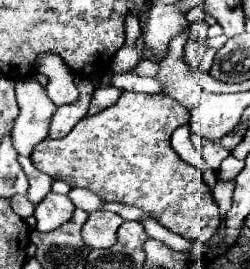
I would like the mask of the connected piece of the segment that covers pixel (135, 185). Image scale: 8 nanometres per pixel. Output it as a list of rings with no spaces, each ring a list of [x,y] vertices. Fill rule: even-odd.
[[[123,91],[117,104],[105,108],[97,116],[83,118],[65,138],[61,140],[43,140],[35,146],[31,160],[33,164],[49,174],[53,180],[63,180],[71,188],[85,188],[93,194],[101,196],[105,202],[119,202],[127,206],[141,208],[149,212],[161,226],[169,228],[171,232],[183,236],[191,242],[207,242],[215,228],[221,222],[221,214],[217,212],[217,204],[213,198],[211,188],[201,180],[201,172],[191,164],[183,162],[177,152],[171,148],[171,134],[181,124],[189,122],[189,112],[177,104],[173,98],[165,94],[135,94]]]

